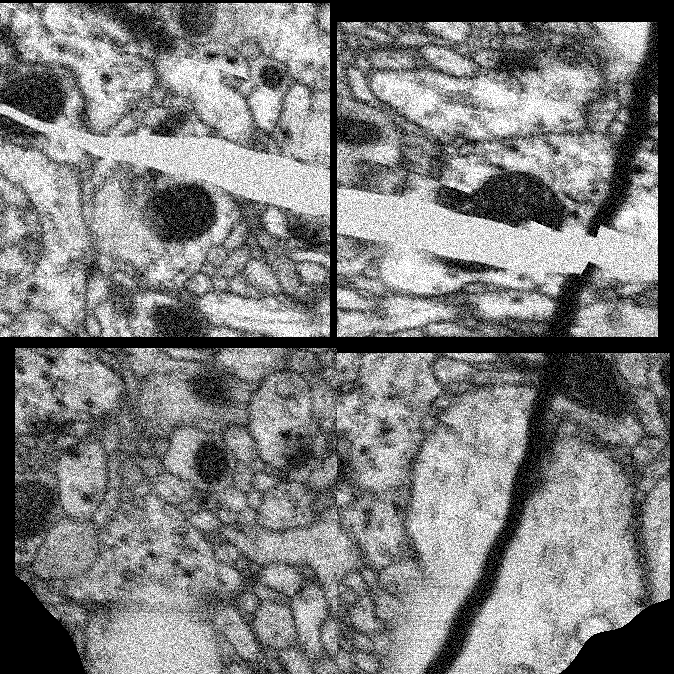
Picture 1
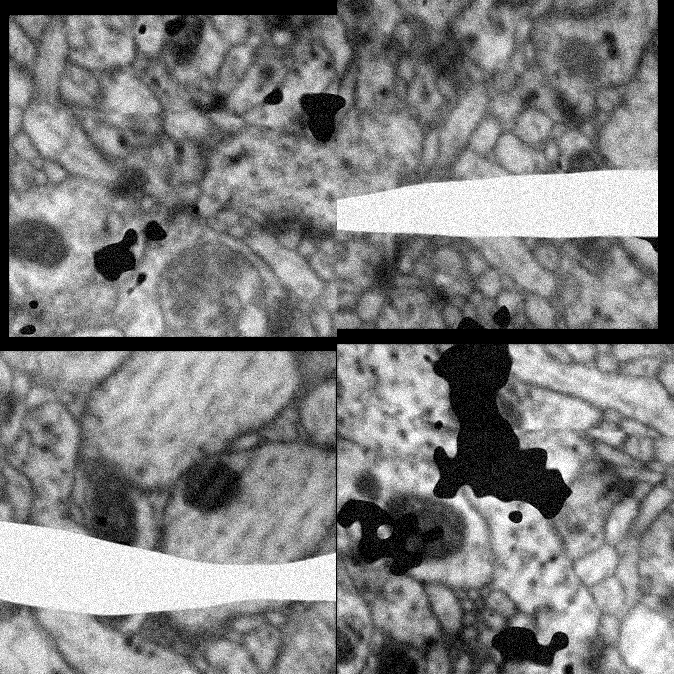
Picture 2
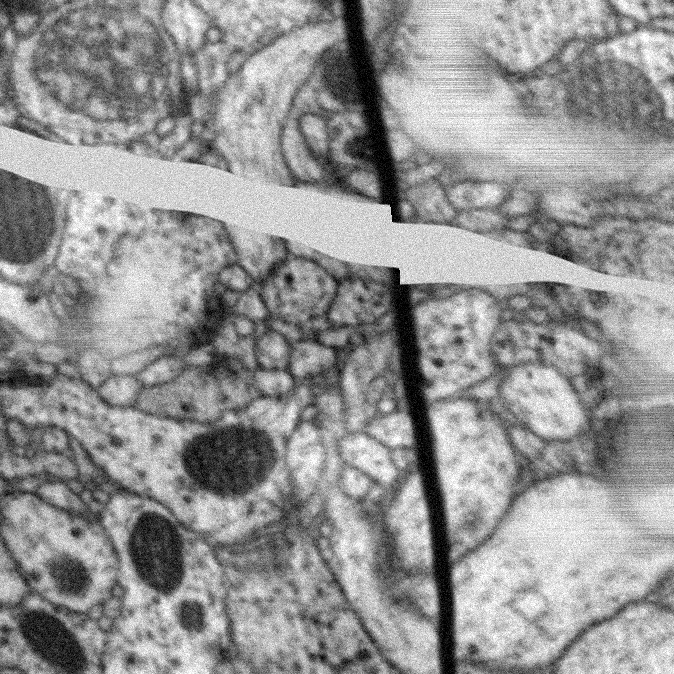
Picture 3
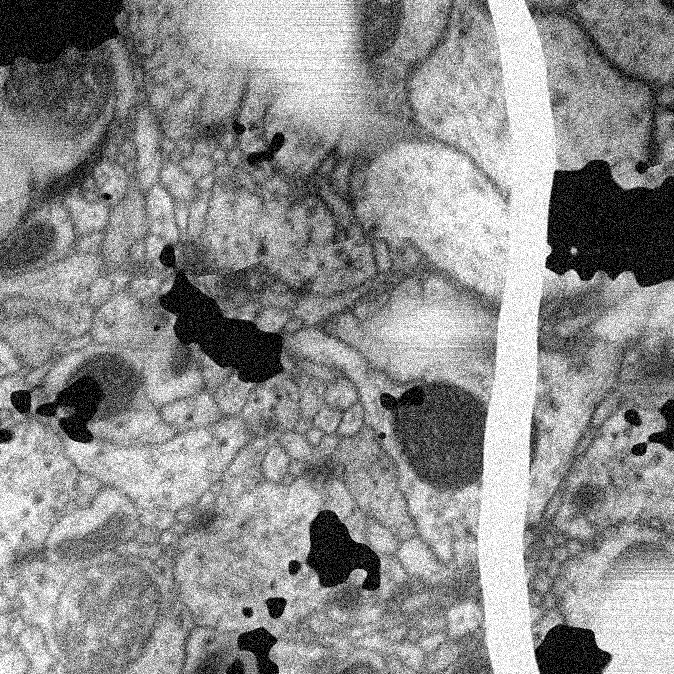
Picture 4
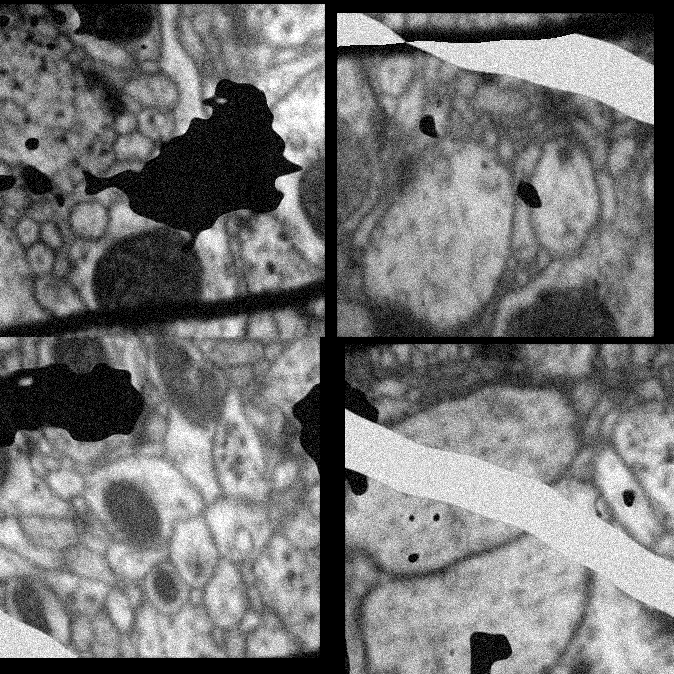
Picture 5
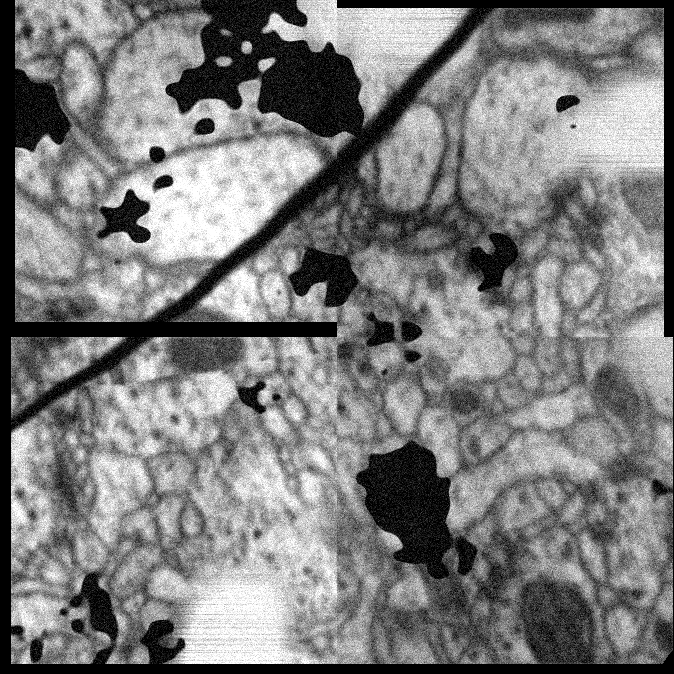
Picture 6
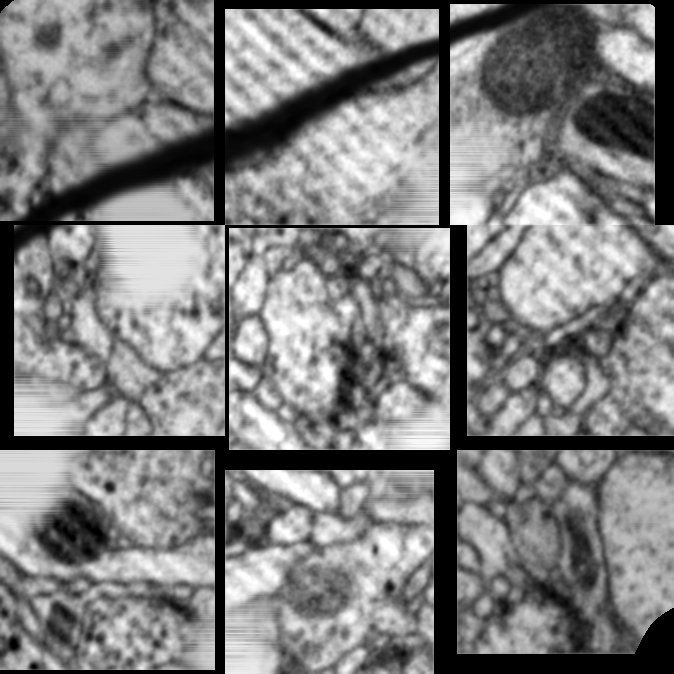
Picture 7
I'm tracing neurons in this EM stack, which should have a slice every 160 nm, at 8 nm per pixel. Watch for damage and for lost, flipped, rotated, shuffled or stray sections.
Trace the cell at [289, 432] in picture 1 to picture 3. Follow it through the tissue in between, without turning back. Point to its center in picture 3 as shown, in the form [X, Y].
[359, 302]

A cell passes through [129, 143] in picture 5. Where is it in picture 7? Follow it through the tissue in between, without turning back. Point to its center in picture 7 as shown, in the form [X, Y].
[107, 425]

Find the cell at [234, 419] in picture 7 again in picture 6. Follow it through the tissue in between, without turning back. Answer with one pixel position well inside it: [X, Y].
[271, 421]

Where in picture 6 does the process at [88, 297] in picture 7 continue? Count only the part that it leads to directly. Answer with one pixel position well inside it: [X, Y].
[123, 483]

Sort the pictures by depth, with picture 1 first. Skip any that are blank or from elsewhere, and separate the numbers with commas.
1, 2, 3, 4, 5, 6, 7

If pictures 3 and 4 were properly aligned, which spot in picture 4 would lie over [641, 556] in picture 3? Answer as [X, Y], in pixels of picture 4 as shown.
[471, 0]

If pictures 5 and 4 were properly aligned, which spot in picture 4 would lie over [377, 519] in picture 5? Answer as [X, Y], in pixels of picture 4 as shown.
[410, 203]

